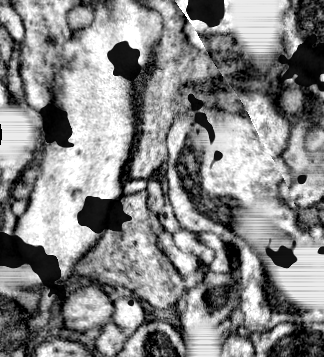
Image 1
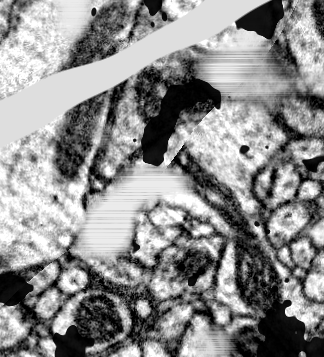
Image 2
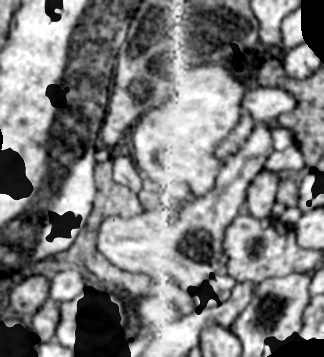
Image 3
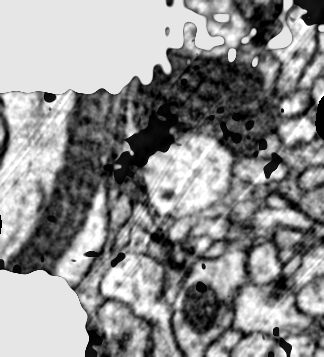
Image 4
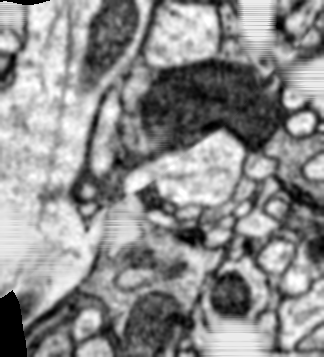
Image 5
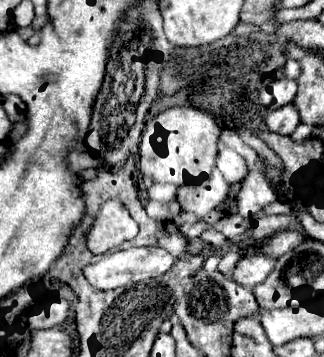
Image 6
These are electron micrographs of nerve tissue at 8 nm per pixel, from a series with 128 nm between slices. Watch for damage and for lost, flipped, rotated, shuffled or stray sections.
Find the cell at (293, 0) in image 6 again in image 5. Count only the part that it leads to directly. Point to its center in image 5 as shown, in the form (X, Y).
(232, 24)

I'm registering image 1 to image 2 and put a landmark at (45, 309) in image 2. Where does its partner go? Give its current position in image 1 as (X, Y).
(102, 353)

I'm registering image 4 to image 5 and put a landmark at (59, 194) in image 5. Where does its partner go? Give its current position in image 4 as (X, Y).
(72, 181)

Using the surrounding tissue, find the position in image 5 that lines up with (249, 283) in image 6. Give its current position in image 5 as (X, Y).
(271, 278)

